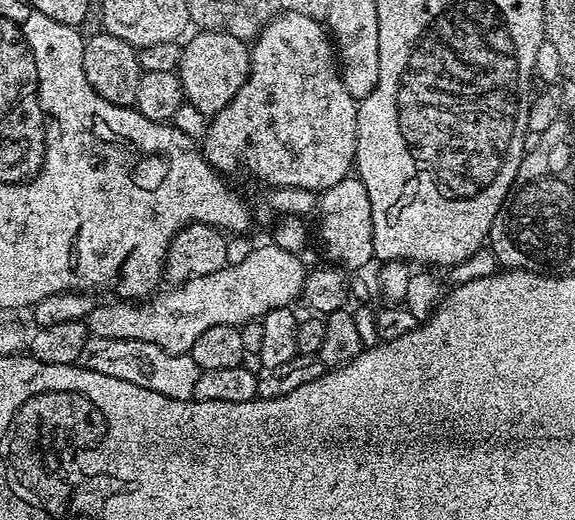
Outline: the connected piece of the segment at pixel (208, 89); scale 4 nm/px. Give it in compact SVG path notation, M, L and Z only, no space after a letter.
M200 30L196 34L188 45L183 45L178 75L185 101L197 107L207 118L211 118L217 116L230 103L238 90L242 90L252 57L249 45L229 33Z

